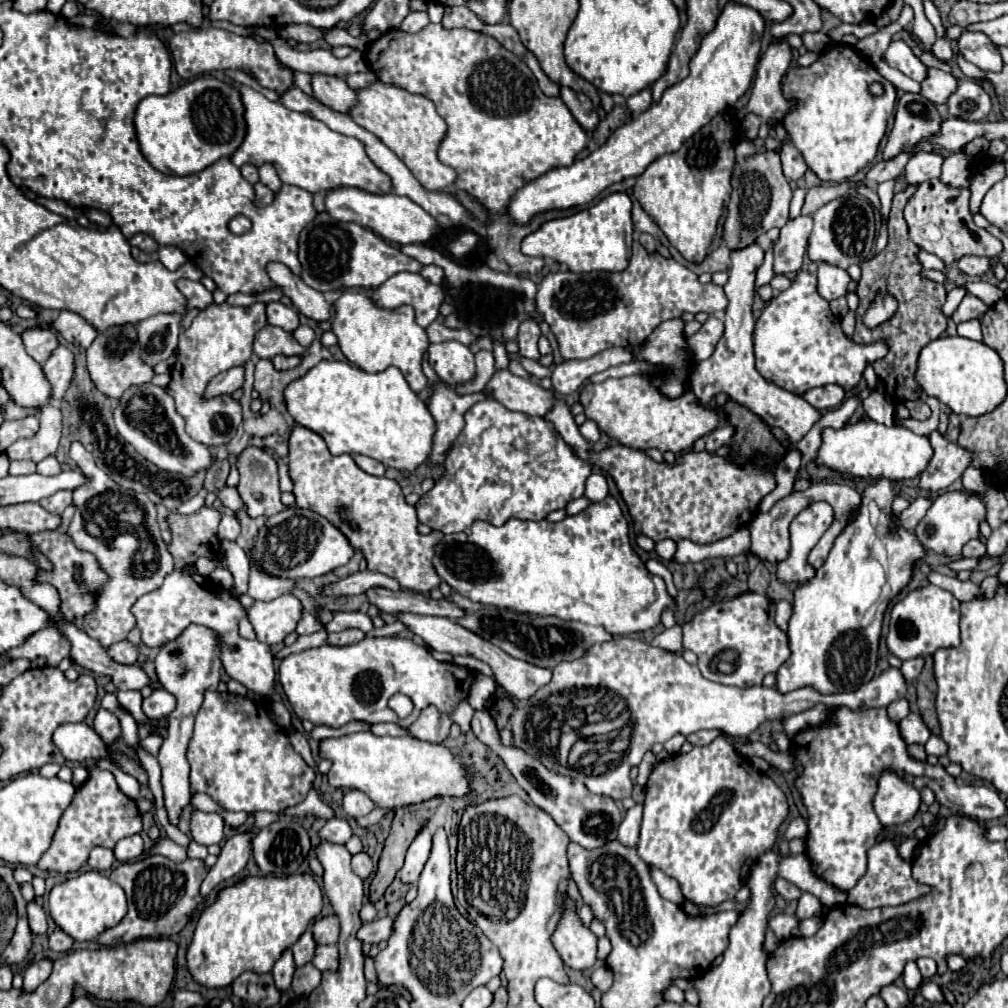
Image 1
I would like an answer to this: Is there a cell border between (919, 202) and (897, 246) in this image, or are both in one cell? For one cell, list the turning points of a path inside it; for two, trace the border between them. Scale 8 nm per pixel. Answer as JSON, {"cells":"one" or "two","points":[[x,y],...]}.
{"cells":"two","points":[[919,184],[918,190],[910,197],[908,204],[905,206],[903,214],[908,224],[910,239],[921,250]]}

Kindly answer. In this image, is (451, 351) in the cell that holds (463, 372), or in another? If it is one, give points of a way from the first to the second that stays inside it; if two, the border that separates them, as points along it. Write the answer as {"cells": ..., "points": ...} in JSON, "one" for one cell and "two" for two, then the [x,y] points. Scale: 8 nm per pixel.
{"cells":"one","points":[[461,362]]}

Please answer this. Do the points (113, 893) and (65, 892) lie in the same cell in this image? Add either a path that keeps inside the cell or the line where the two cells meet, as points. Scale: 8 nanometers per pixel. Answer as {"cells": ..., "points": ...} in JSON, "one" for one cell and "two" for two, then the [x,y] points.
{"cells":"one","points":[[100,903]]}

